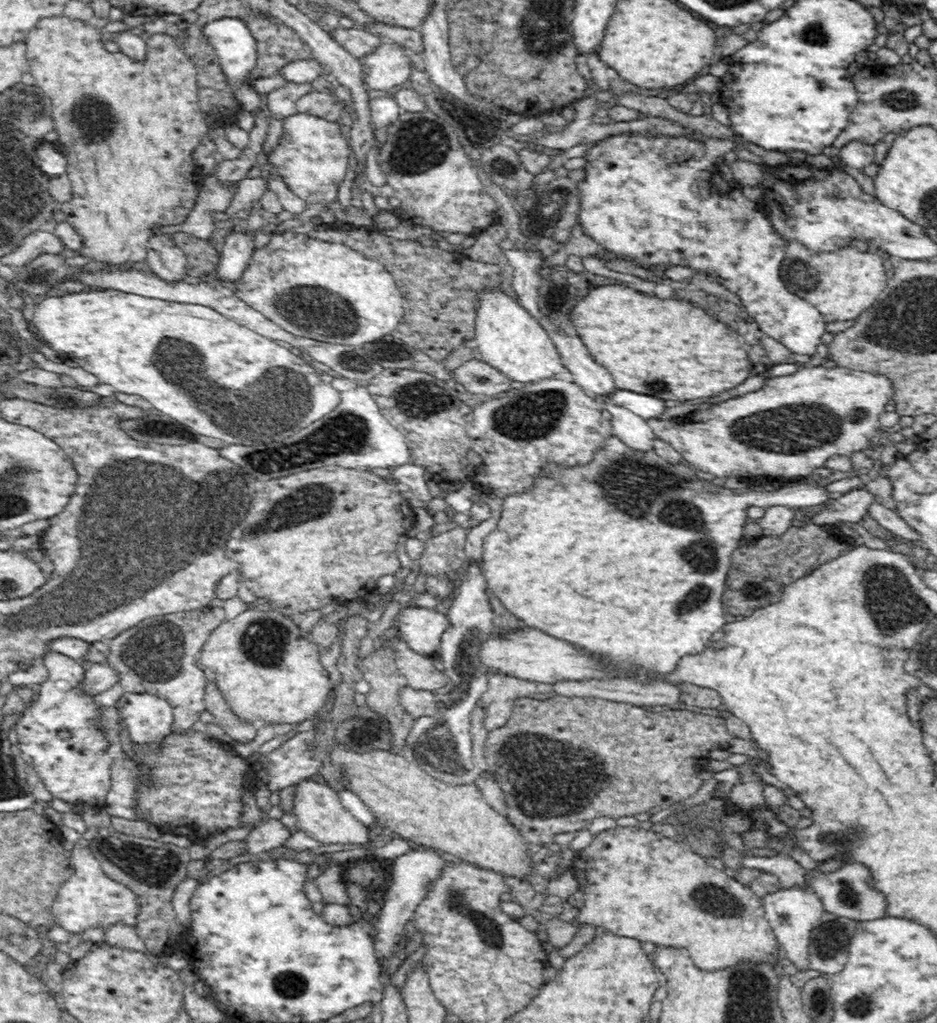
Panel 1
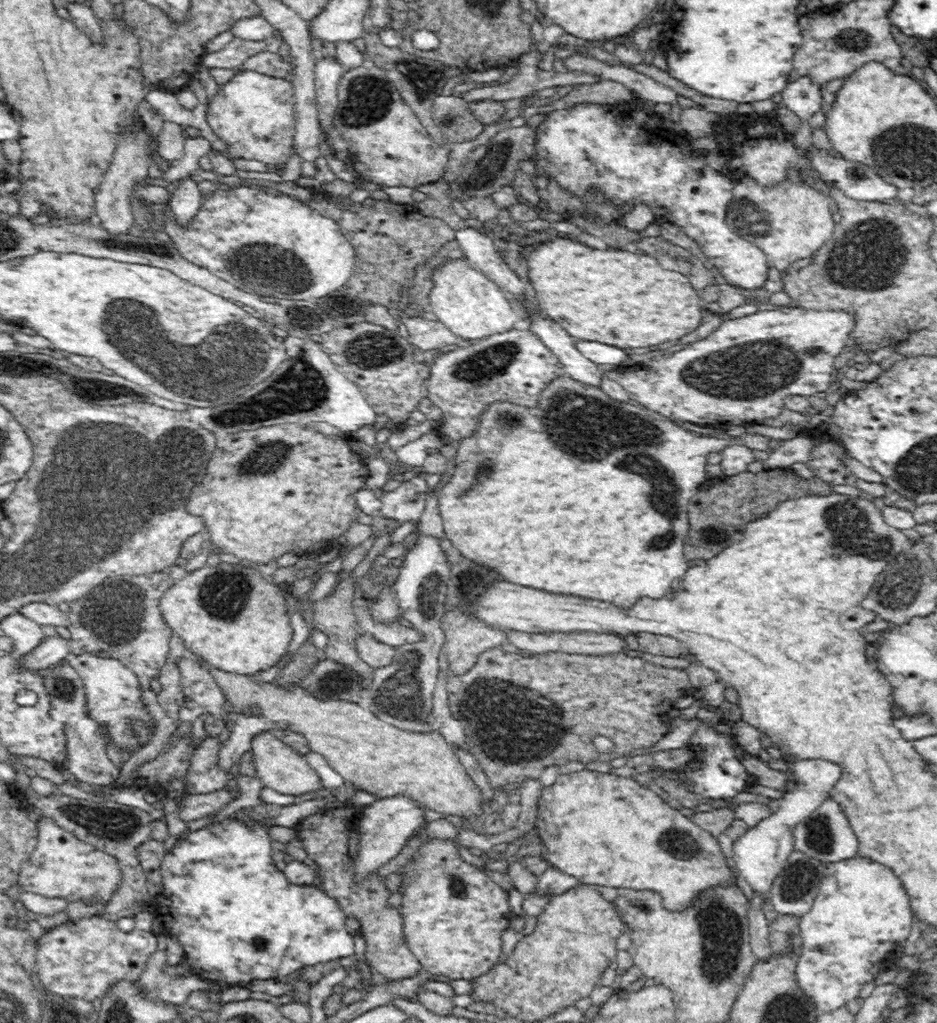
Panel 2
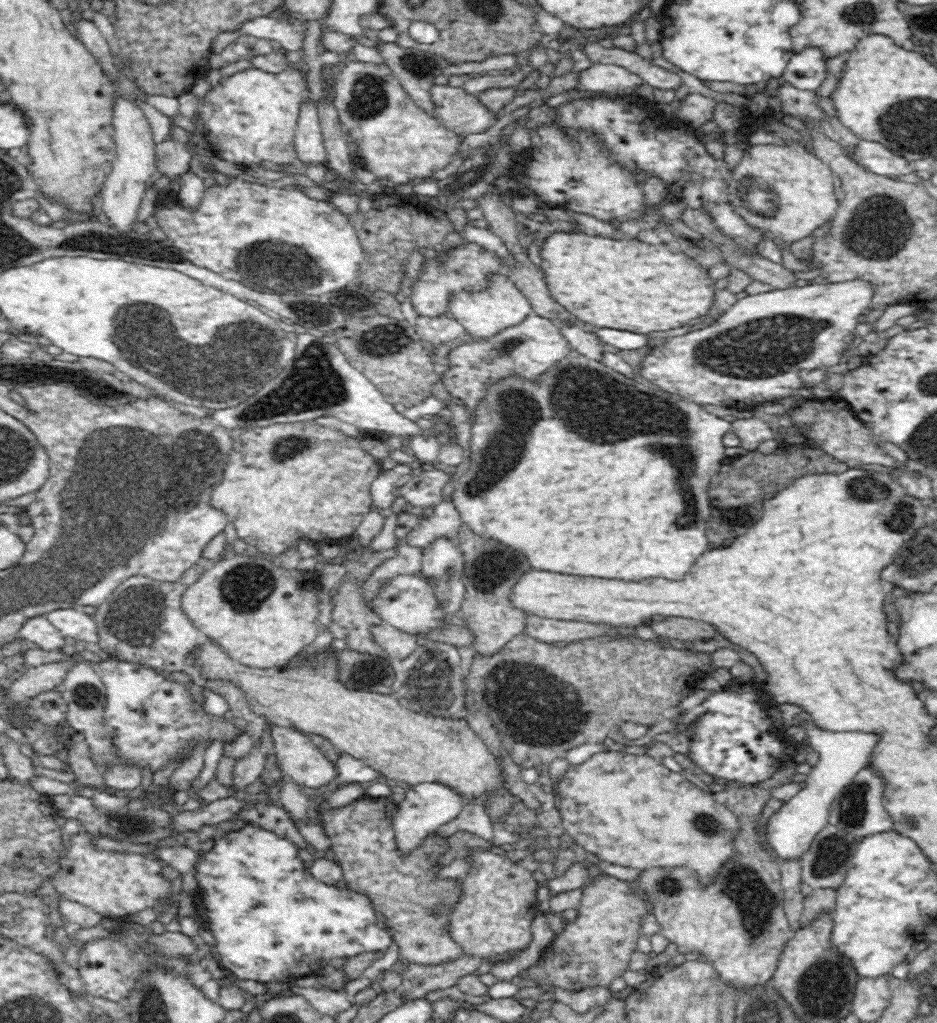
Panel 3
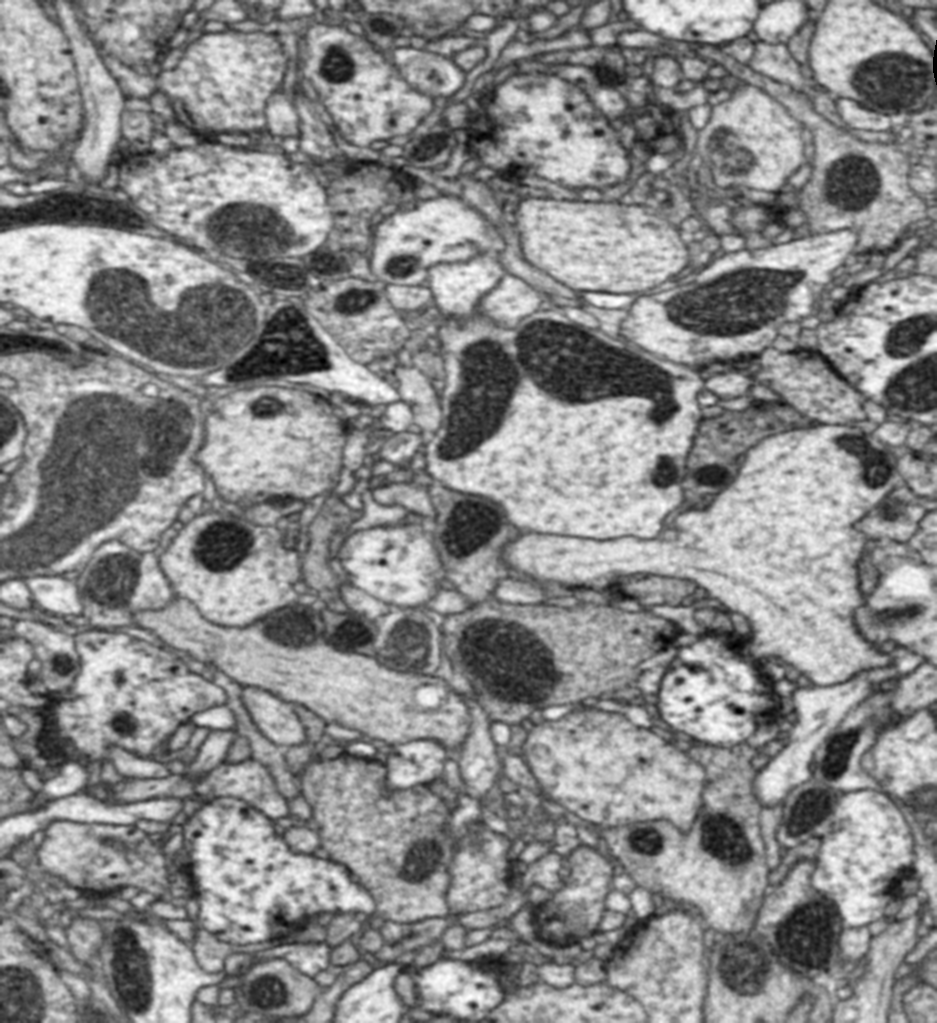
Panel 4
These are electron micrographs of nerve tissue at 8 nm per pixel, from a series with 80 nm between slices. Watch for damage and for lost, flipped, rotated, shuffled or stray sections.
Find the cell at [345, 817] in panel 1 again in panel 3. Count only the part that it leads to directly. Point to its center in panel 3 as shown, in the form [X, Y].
[298, 757]

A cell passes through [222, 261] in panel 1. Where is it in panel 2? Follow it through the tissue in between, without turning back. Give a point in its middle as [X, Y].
[186, 201]

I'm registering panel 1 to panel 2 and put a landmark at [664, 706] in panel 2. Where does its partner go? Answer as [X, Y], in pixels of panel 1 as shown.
[700, 761]

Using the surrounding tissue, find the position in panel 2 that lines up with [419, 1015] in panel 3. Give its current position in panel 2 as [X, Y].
[380, 1022]

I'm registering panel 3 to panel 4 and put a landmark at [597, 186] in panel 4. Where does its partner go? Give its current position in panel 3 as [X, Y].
[626, 227]

